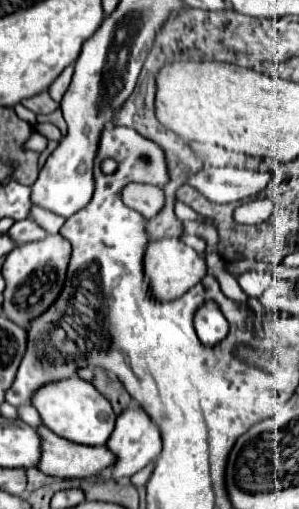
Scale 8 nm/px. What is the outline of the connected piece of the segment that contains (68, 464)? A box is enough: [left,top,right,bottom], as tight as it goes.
[38,427,116,479]

